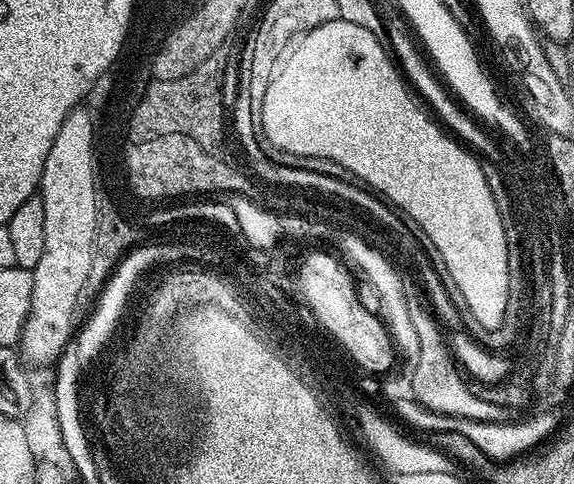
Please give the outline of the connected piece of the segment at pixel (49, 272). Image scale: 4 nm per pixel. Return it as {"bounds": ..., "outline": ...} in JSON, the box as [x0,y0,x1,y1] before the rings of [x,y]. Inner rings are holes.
{"bounds":[20,109,99,364],"outline":[[[76,109],[66,118],[64,125],[60,127],[60,133],[56,133],[56,141],[52,141],[52,149],[48,149],[48,157],[44,161],[42,170],[40,198],[44,205],[44,253],[32,272],[34,284],[31,291],[30,311],[27,313],[20,338],[20,355],[27,364],[57,364],[66,343],[75,334],[74,310],[80,306],[80,289],[88,277],[88,265],[92,265],[94,238],[99,220],[96,211],[93,121],[91,112],[82,110]]]}

